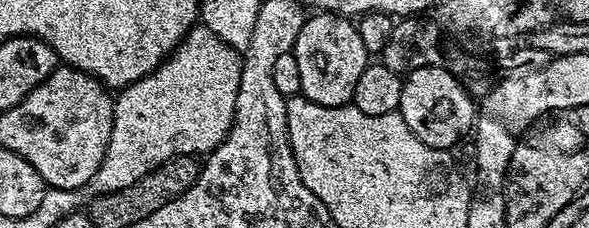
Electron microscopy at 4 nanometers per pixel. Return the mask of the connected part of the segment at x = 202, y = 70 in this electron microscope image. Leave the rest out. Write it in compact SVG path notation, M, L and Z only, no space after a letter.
M195 24L182 37L182 43L168 58L148 76L136 80L130 86L117 91L114 98L114 119L110 143L104 152L102 163L85 186L90 196L120 192L131 188L144 176L152 174L162 163L178 155L206 156L230 133L234 125L234 101L240 84L242 60L239 51L233 50L220 40L209 28Z

